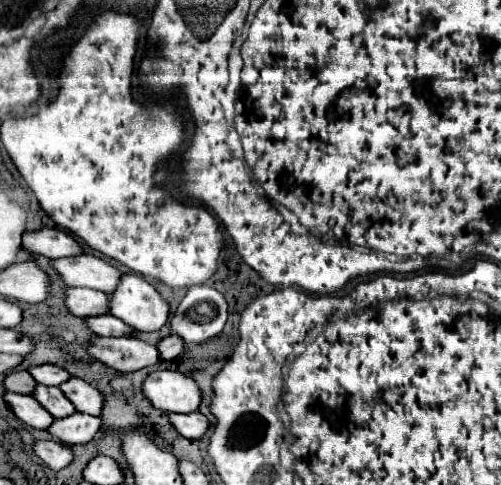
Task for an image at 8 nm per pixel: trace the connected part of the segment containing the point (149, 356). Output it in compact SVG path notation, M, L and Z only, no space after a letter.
M97 336L93 338L87 350L91 352L93 358L119 372L135 372L159 364L157 346L147 344L133 336L121 336L121 338Z

